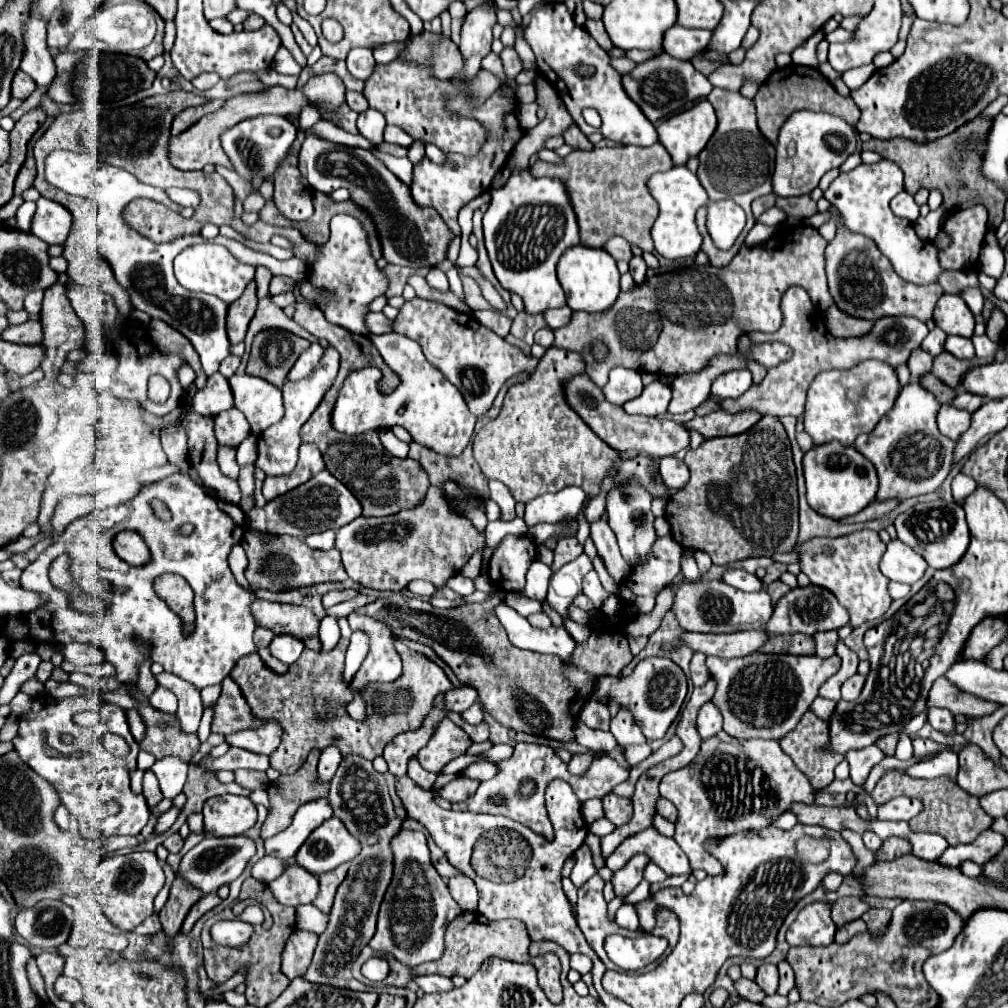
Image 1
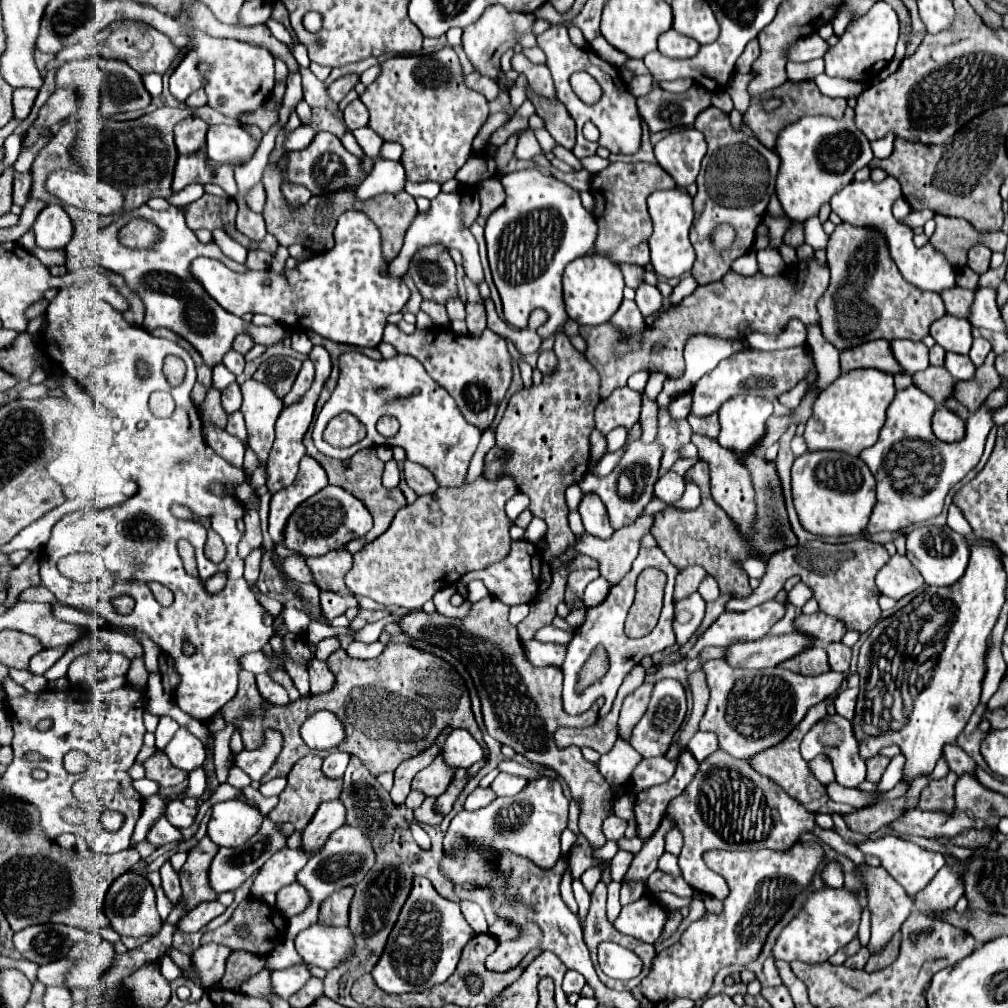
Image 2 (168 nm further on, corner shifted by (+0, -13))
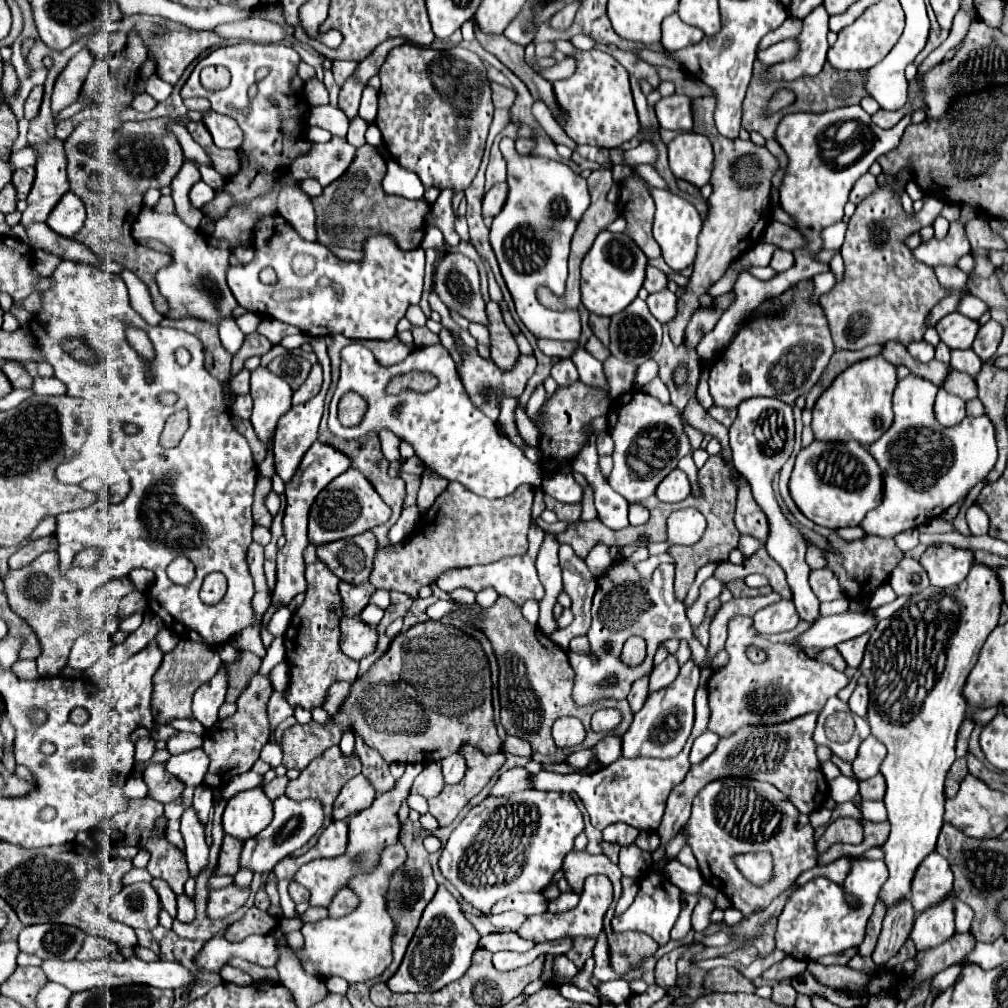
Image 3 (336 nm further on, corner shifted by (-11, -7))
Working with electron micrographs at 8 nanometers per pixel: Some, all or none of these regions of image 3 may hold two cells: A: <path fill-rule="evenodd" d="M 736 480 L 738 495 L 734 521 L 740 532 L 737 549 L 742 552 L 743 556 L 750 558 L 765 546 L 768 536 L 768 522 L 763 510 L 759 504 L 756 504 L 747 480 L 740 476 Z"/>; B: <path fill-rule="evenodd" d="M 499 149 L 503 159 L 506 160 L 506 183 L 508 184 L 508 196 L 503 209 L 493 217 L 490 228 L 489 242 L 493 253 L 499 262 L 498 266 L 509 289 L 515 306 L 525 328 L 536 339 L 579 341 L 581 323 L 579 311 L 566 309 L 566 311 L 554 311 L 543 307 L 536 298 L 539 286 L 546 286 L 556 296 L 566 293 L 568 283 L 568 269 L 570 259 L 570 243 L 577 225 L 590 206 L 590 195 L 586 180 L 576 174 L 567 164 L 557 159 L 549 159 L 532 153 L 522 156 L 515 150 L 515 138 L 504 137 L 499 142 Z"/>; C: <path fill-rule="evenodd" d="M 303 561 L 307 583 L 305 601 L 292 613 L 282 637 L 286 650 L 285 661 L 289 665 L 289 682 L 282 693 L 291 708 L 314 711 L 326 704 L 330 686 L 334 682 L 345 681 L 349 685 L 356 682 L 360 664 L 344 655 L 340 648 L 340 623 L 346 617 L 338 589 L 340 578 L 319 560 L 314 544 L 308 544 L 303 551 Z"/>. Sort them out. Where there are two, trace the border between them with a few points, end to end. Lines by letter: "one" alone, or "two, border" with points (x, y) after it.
A: two, border (740, 535), (750, 534), (756, 536), (764, 544)
B: one
C: one

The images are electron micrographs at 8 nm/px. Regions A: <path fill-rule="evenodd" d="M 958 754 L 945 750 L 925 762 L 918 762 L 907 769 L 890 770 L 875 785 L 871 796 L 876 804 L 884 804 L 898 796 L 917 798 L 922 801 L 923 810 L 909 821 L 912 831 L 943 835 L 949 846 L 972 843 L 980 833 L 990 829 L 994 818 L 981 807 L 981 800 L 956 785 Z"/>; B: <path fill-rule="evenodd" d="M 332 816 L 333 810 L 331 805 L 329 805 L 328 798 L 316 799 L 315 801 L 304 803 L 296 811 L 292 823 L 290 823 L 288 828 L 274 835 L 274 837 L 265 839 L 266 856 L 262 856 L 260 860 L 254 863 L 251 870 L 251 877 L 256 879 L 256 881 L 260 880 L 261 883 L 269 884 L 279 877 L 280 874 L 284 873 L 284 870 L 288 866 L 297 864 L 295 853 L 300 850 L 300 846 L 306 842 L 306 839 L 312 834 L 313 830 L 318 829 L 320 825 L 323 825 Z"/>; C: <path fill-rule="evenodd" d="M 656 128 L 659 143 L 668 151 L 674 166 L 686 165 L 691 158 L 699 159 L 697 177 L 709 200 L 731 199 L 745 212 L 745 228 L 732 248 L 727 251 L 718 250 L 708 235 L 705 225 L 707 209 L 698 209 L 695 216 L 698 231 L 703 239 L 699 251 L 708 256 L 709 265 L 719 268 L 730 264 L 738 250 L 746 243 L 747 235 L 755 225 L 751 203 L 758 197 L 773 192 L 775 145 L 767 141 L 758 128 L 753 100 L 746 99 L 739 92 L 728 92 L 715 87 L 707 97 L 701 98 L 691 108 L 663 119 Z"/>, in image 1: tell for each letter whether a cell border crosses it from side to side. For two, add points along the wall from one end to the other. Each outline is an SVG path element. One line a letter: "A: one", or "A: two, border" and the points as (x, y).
A: two, border (900, 771), (912, 777), (944, 775), (955, 783)
B: two, border (266, 856), (273, 855), (281, 858), (294, 856)
C: two, border (706, 98), (715, 113), (716, 125), (697, 158)

